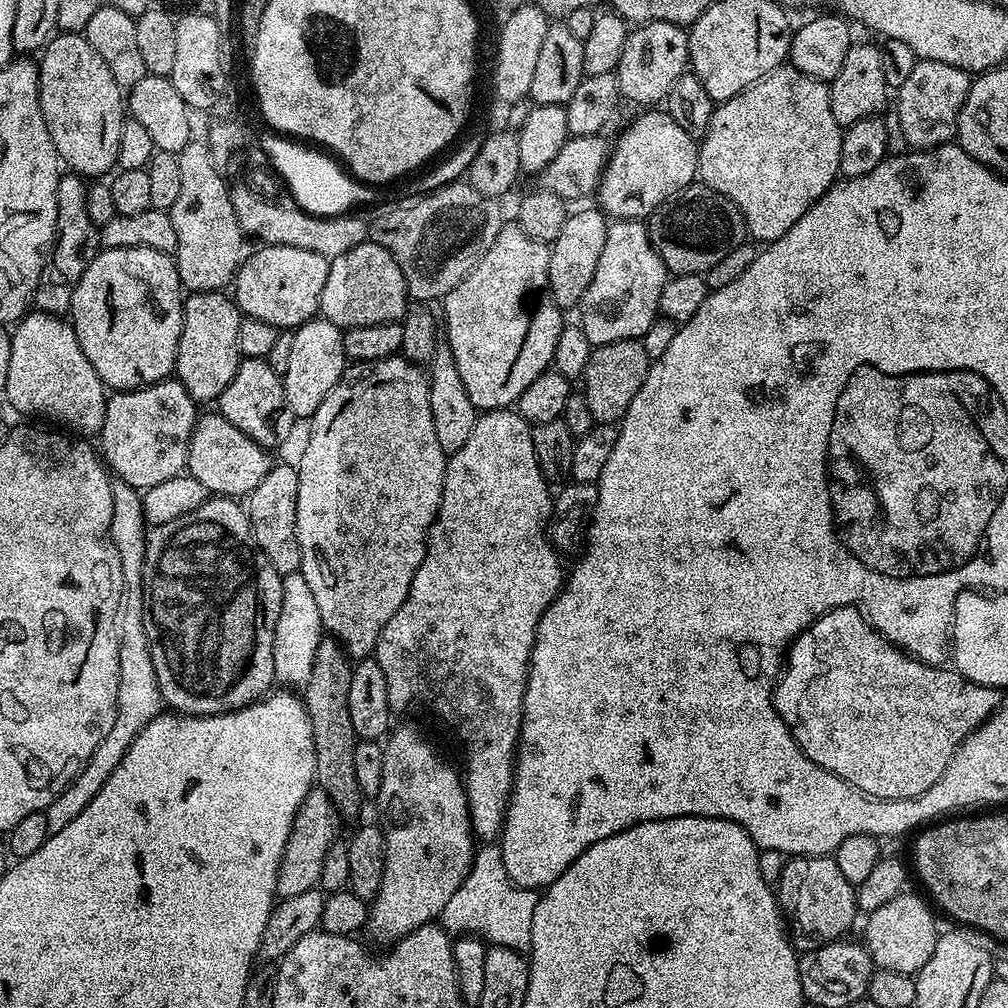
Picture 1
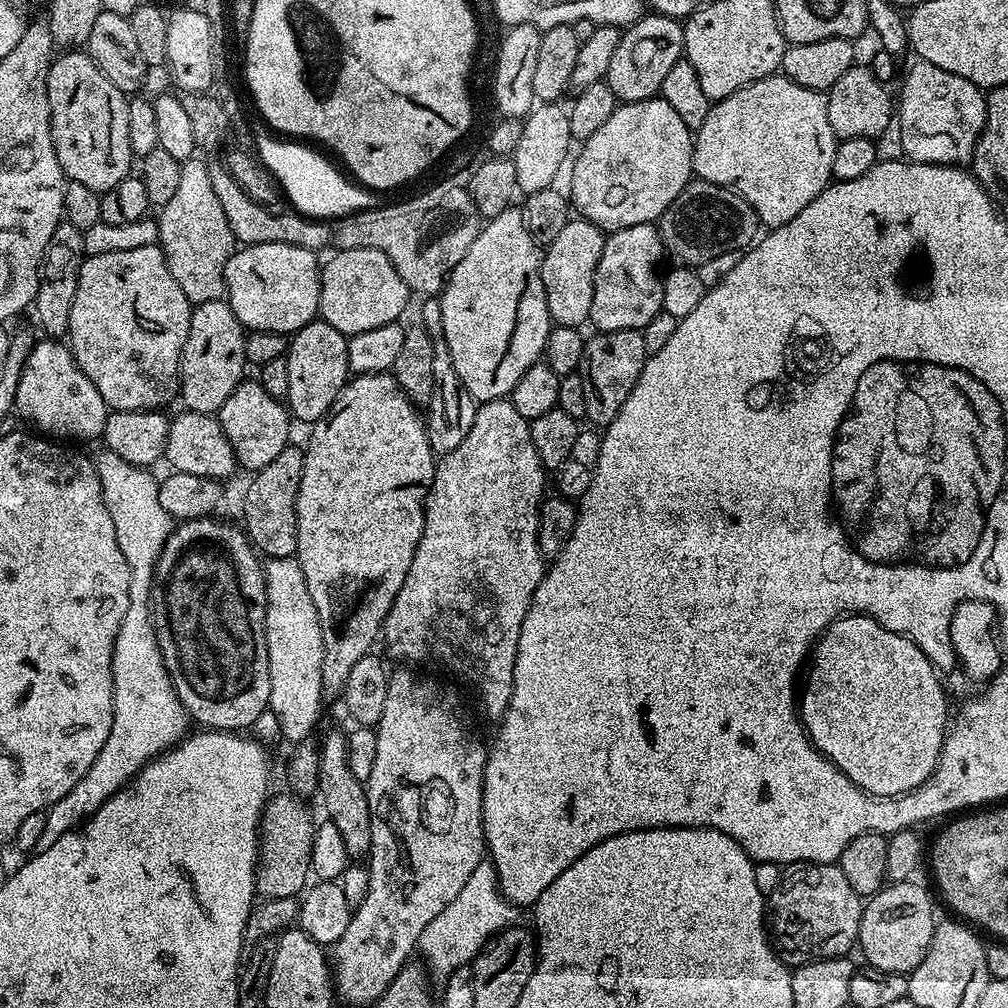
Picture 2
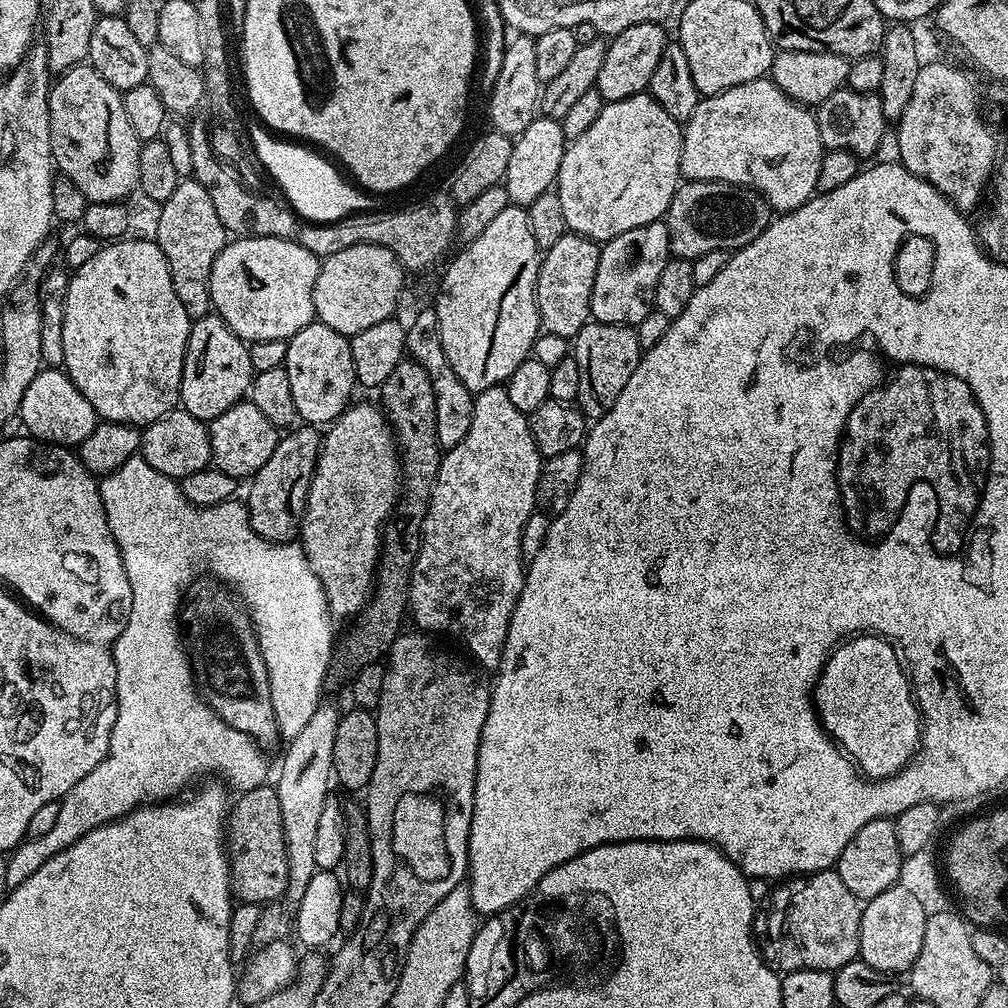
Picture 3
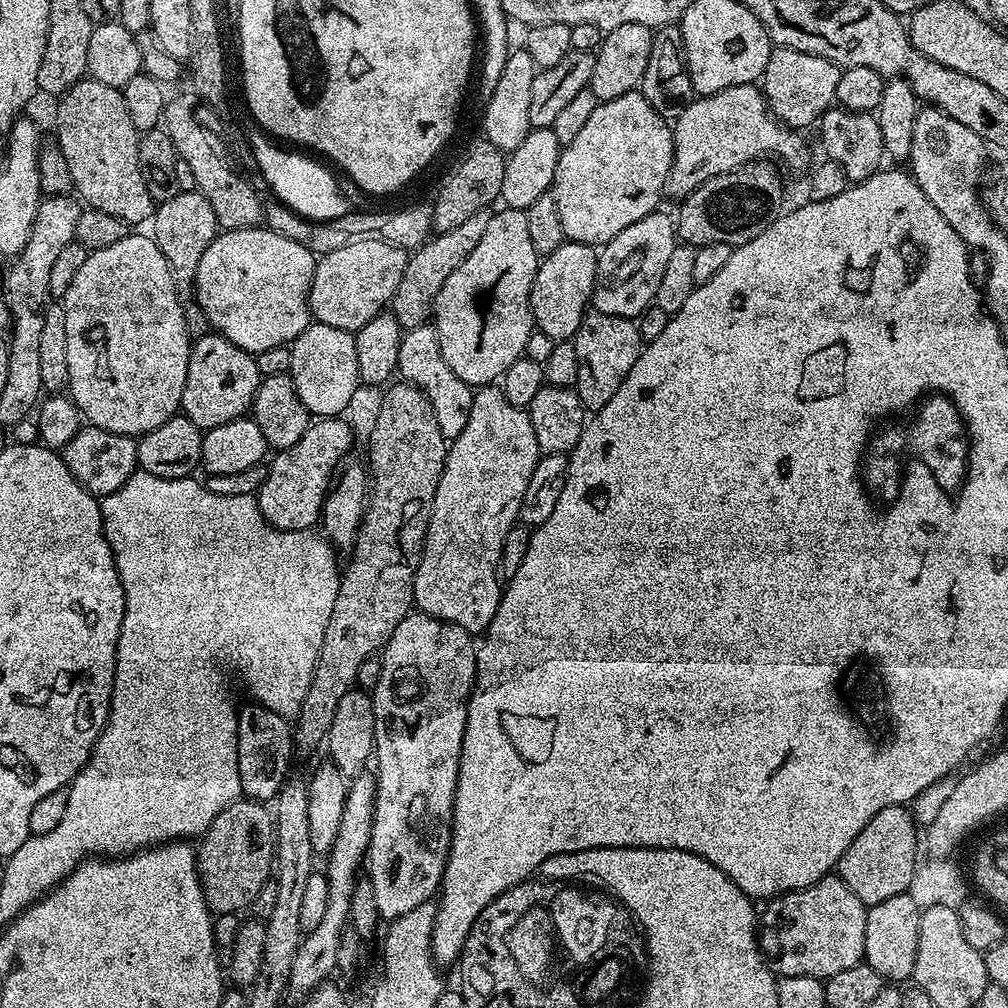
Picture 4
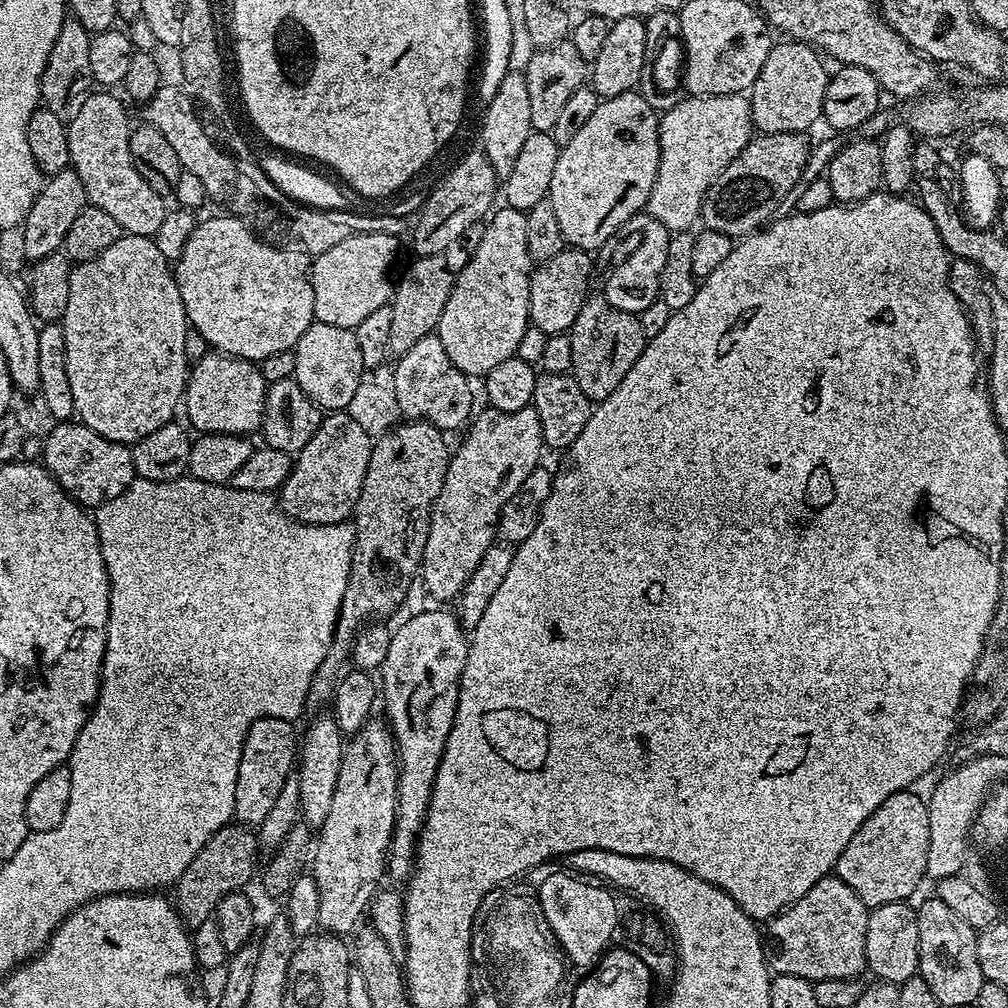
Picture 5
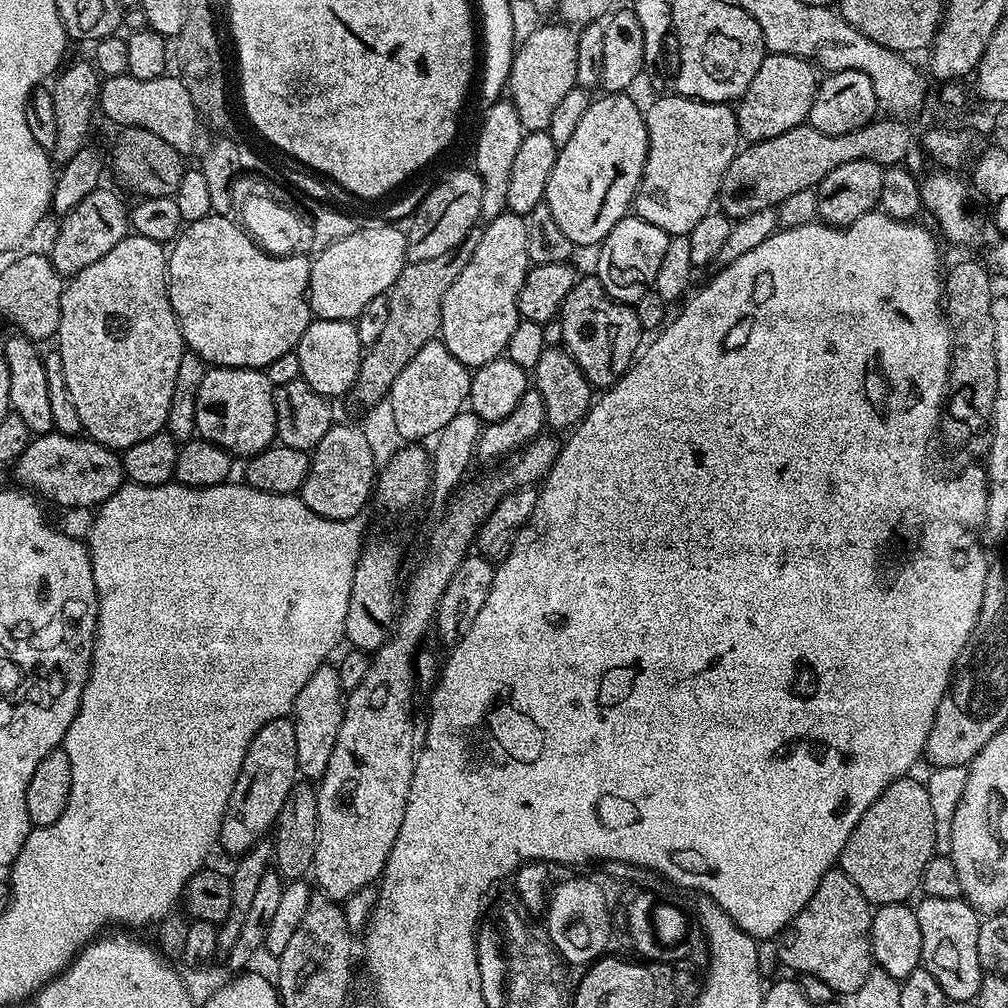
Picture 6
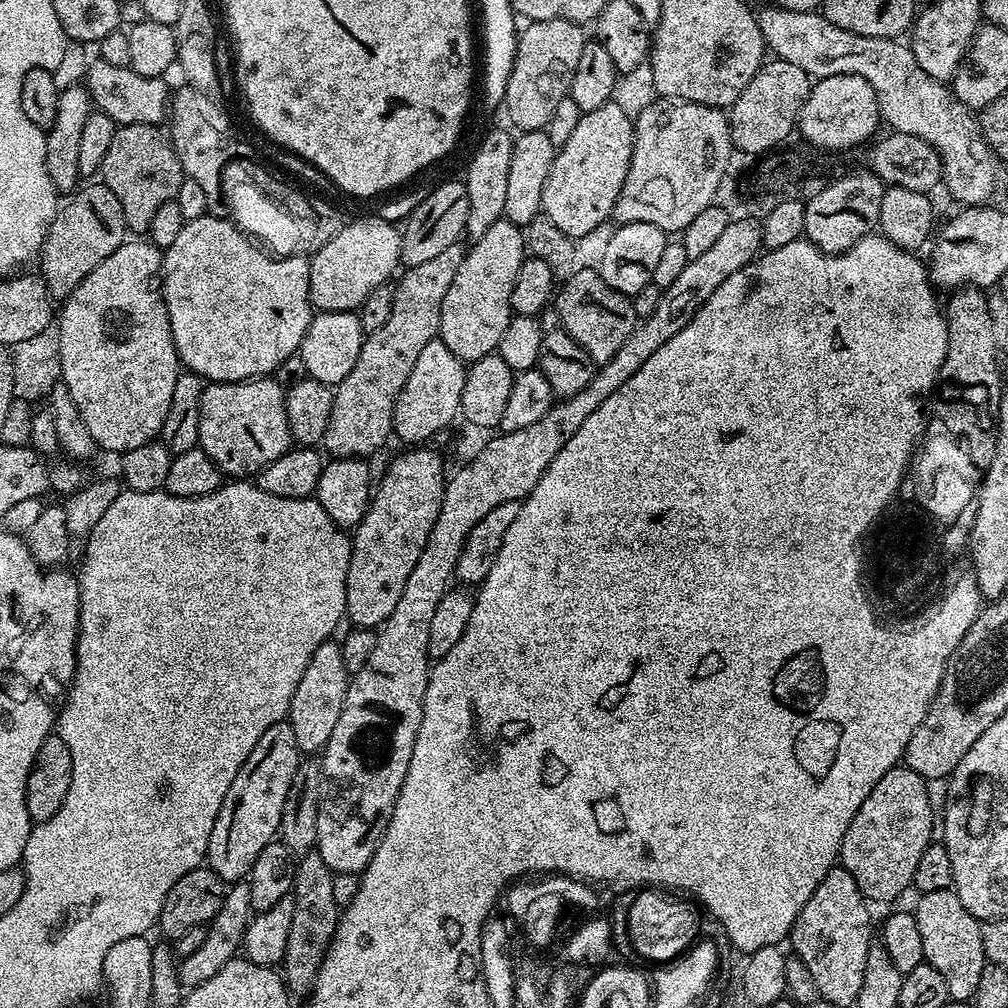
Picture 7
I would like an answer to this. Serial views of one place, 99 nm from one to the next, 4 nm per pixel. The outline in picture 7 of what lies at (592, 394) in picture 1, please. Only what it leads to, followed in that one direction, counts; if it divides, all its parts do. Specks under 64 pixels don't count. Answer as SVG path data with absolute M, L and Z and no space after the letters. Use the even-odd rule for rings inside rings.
M577 267L575 272L559 285L554 296L554 306L558 310L561 319L560 327L590 358L597 366L610 362L614 354L630 338L630 334L636 328L638 317L629 297L622 295L618 290L606 286L599 271L595 267Z

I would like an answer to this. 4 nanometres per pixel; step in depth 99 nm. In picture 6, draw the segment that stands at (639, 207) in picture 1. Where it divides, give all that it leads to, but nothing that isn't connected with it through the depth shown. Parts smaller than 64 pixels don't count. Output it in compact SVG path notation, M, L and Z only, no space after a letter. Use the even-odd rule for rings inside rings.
M600 94L600 97L597 95L590 110L586 110L585 116L578 122L572 137L565 144L559 145L556 153L554 170L550 170L550 182L546 186L544 199L554 222L575 246L599 246L610 234L610 230L614 230L616 223L623 216L629 215L633 207L646 166L648 127L644 121L645 109L639 108L630 97L628 94Z

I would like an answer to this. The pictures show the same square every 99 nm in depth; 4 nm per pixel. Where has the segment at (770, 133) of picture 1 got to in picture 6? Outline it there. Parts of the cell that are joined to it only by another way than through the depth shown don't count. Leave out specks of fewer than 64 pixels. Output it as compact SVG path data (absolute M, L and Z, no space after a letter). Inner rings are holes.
M671 94L647 105L644 121L648 127L646 166L634 201L635 215L658 226L669 236L687 236L708 212L713 211L720 194L720 183L738 151L742 137L736 125L735 111L728 104L711 104Z

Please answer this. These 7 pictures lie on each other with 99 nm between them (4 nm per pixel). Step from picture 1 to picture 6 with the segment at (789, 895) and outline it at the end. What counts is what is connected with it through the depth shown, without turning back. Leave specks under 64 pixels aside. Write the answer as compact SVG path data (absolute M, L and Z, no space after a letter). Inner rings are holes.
M833 870L825 874L822 882L818 882L818 890L814 890L814 898L802 906L800 913L784 927L780 933L776 944L776 956L788 968L793 968L800 976L813 976L822 978L830 990L838 994L850 994L866 982L866 974L870 974L874 967L872 958L872 939L870 930L872 929L873 909L870 907L868 899L850 882L846 873Z

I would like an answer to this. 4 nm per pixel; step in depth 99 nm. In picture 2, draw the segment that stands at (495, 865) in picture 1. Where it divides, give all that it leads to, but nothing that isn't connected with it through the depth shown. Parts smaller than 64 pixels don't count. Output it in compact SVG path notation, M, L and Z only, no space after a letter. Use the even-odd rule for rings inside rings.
M481 860L461 893L437 915L419 936L417 949L424 956L427 971L435 978L446 980L454 970L467 967L488 943L491 937L519 920L519 909L509 903L499 890L496 868L491 861Z

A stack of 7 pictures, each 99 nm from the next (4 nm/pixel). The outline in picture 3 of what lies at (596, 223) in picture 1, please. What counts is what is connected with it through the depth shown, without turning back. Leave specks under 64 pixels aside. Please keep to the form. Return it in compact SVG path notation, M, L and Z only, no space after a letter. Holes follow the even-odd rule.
M566 231L554 246L543 253L536 283L536 305L543 331L576 337L590 322L594 274L598 274L601 245L597 241Z

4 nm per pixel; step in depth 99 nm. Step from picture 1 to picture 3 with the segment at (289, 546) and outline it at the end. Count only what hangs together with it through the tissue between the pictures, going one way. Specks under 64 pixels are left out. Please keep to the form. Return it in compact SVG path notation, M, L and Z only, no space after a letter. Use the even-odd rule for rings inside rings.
M309 424L297 425L286 433L277 439L269 461L251 477L250 490L246 497L251 528L264 540L272 543L291 543L299 535L305 500L316 469L322 439L319 429Z

